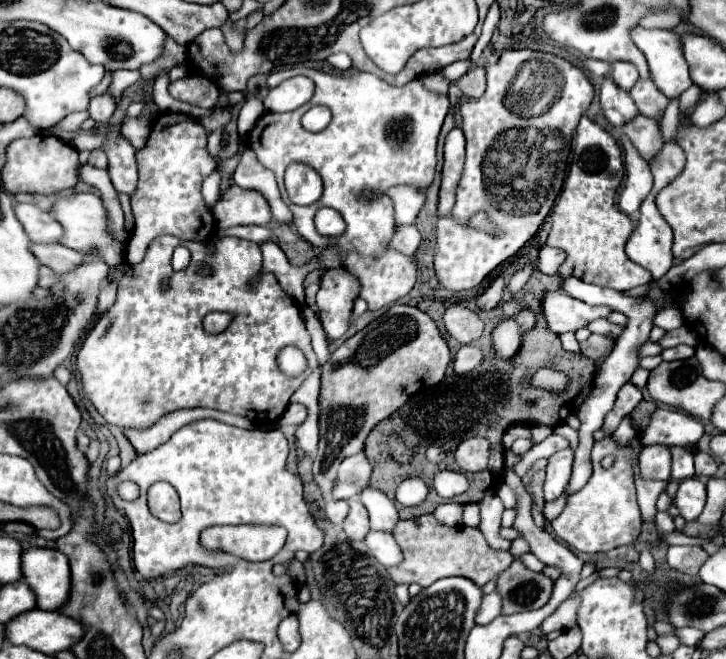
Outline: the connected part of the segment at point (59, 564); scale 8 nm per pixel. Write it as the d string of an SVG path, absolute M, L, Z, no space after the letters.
M53 548L23 552L23 578L37 592L41 610L57 610L69 600L71 572L65 554Z

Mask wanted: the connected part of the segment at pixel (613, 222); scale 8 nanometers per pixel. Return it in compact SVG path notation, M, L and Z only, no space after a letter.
M583 116L575 132L575 148L567 180L551 210L553 226L545 242L547 246L559 248L567 254L559 268L561 276L577 276L583 282L620 292L651 280L651 274L643 266L631 262L623 250L631 230L635 229L630 217L615 206L615 194L623 174L625 166L617 140Z

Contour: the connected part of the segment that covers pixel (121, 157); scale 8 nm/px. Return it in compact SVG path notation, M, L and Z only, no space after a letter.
M79 131L72 142L79 151L101 149L109 158L109 176L117 192L131 194L137 186L137 160L135 148L121 134L95 134L93 131Z

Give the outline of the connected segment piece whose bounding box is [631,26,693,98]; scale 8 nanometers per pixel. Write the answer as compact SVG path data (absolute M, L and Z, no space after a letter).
M637 26L631 32L633 42L645 54L655 86L667 96L681 96L693 82L683 58L681 38L673 30L645 30Z

